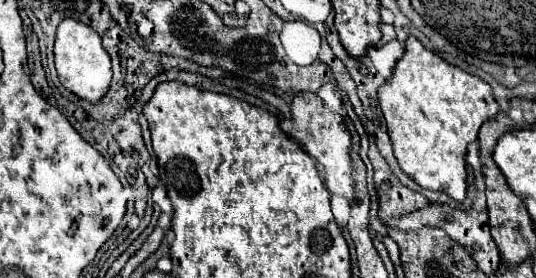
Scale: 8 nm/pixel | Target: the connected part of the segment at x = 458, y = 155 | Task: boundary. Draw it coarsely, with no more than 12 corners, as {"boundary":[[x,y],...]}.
{"boundary":[[415,37],[379,89],[399,167],[467,197],[489,83]]}

